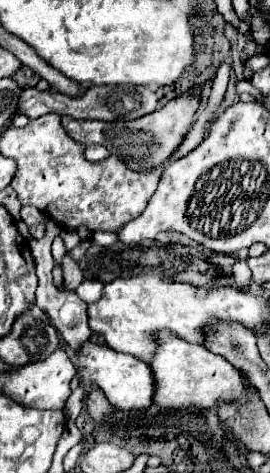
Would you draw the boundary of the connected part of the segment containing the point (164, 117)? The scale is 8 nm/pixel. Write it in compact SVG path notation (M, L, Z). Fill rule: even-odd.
M200 85L194 91L194 97L178 97L174 101L170 101L166 107L162 107L160 111L154 111L150 115L144 115L136 121L114 121L114 123L106 123L106 121L96 121L96 119L72 119L72 117L62 117L62 125L66 129L66 133L82 143L82 145L104 145L110 153L118 155L126 165L130 165L130 169L134 171L148 171L154 169L162 163L166 163L172 155L172 151L182 143L184 133L190 129L190 125L194 123L194 115L198 111L198 103L200 103L200 91L204 85Z

